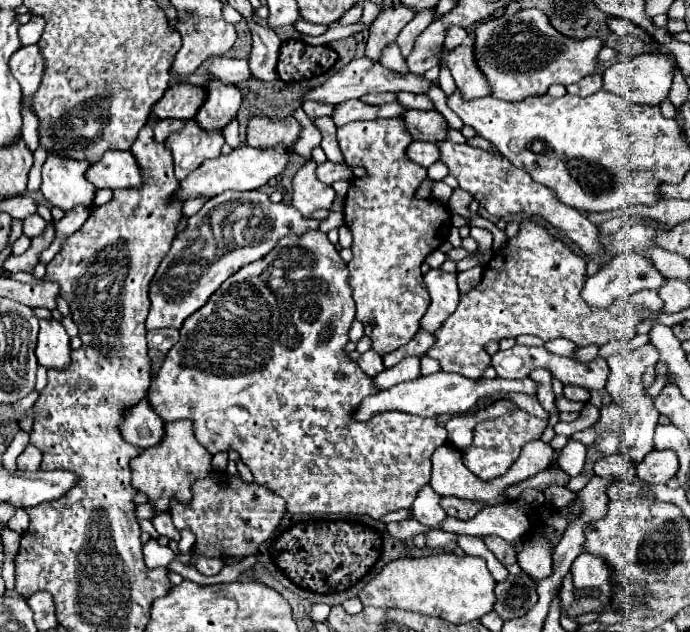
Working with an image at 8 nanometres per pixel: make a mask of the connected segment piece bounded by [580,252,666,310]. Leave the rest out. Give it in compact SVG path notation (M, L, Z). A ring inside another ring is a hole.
M636 252L618 254L608 268L596 272L586 280L580 296L592 308L604 310L614 304L620 292L630 292L632 286L656 286L664 284L664 276L652 266L652 262Z

